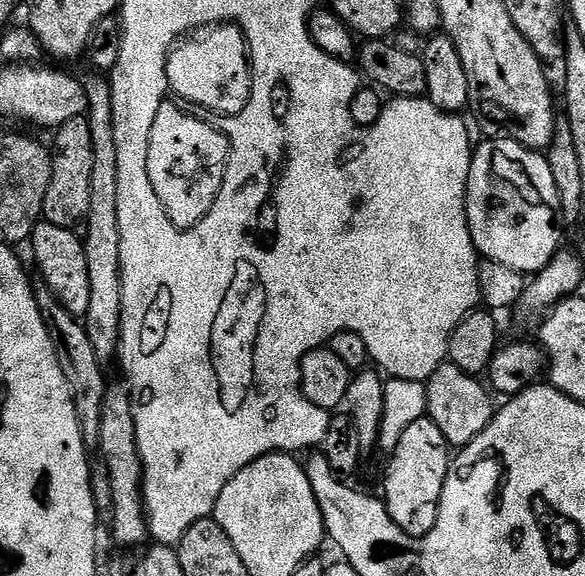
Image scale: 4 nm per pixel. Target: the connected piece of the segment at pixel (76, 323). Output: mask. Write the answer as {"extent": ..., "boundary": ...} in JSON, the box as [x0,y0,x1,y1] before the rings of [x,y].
{"extent":[33,285,107,451],"boundary":[[[34,285],[33,295],[39,304],[43,324],[47,324],[51,344],[55,344],[55,356],[59,356],[59,368],[63,368],[63,376],[67,376],[67,388],[71,388],[71,396],[75,400],[75,412],[79,416],[86,451],[96,451],[99,444],[99,420],[103,417],[103,396],[107,389],[105,374],[101,371],[102,359],[97,358],[95,348],[91,348],[91,339],[85,331],[84,321],[67,312],[67,308],[63,308],[63,304],[55,300],[49,286]]]}

